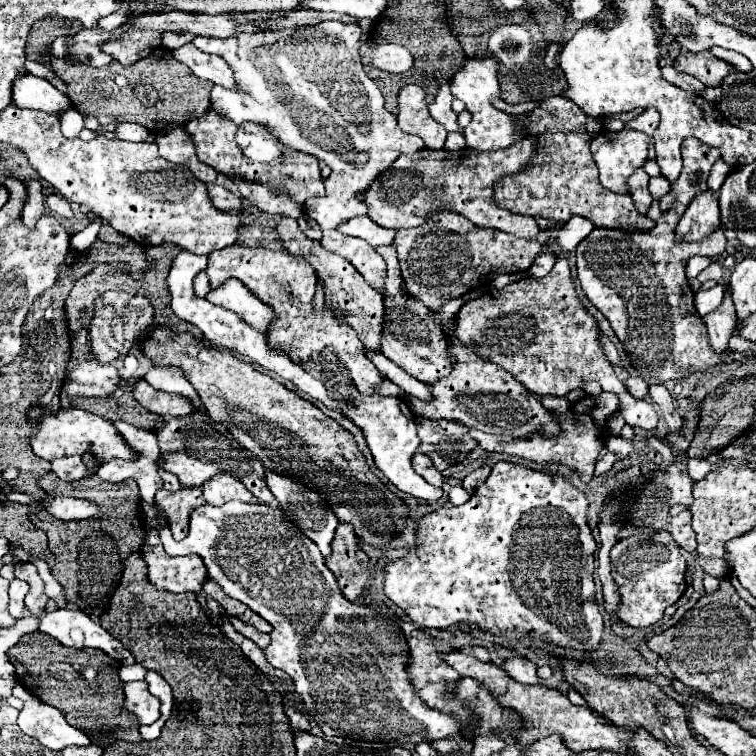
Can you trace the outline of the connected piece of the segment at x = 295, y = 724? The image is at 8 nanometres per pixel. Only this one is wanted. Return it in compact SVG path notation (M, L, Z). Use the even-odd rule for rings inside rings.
M289 708L289 710L287 710L287 718L289 718L289 724L291 724L291 730L293 730L293 732L307 732L307 730L311 728L307 716L305 716L301 710Z

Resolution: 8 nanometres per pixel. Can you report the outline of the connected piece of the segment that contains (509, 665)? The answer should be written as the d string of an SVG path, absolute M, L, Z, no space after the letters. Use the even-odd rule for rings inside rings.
M513 654L513 656L509 656L503 664L501 664L501 668L505 670L505 674L509 676L509 678L513 678L513 680L517 680L517 682L521 682L521 684L537 684L539 682L539 678L537 678L537 666L533 664L533 662L529 662L527 658L523 658L523 656L519 656L519 654Z

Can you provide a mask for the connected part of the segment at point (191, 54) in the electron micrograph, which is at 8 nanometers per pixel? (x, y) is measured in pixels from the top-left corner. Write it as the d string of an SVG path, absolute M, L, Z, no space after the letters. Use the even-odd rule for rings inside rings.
M187 42L175 50L171 50L173 58L187 64L191 72L201 78L209 80L213 84L221 84L225 88L233 88L233 70L225 60L217 54L205 54L199 48L193 46L193 42Z

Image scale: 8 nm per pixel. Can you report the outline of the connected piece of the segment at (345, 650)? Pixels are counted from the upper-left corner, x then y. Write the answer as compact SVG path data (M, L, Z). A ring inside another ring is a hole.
M117 420L117 422L115 422L115 427L116 427L116 428L117 428L117 430L119 430L119 432L121 432L121 434L123 434L123 436L125 436L125 441L126 441L126 442L127 442L127 444L129 444L129 446L131 446L131 447L132 447L132 448L133 448L133 449L134 449L134 450L135 450L135 451L136 451L136 452L137 452L137 460L135 460L135 462L121 462L121 460L111 460L111 462L109 462L109 464L101 464L101 466L99 466L99 470L97 470L97 476L101 476L101 480L105 480L105 482L123 482L123 480L127 480L127 478L133 478L133 480L135 480L135 482L137 482L137 486L139 486L139 494L141 494L141 500L143 500L143 502L145 502L145 504L153 504L153 503L154 503L154 501L155 501L155 504L157 504L157 506L159 506L159 508L161 508L161 510L163 510L163 512L165 512L165 516L167 516L167 522L169 522L169 528L171 528L171 532L173 532L173 538L177 538L177 540L183 540L183 542L175 542L175 546L205 546L205 566L207 566L207 574L209 574L209 578L211 578L211 580L207 580L207 582L205 582L205 584L203 584L203 592L205 592L205 594L207 594L207 598L205 598L205 610L207 610L207 616L209 616L209 620L211 620L211 622L213 622L213 624L215 624L215 626L217 626L217 628L219 628L219 630L221 630L221 632L223 632L223 634L225 634L225 638L229 638L229 640L231 640L231 642L235 642L235 644L237 644L237 646L239 646L239 648L241 648L241 650L243 650L243 654L245 654L245 656L247 656L247 658L249 658L249 660L251 660L251 662L253 662L253 664L255 664L255 666L257 666L257 668L259 668L259 670L261 670L261 672L263 672L263 674L265 674L265 676L269 676L269 678L279 678L279 680L289 680L289 676L291 676L291 680L293 680L293 684L295 684L295 692L297 692L297 694L299 694L299 696L301 696L301 700L303 700L303 704L305 704L305 708L307 708L307 714L309 714L309 718L313 718L313 720L315 720L315 722L317 722L317 724L319 724L319 728L321 728L321 732L323 732L323 734L325 734L325 736L341 736L341 738L353 738L353 740L373 740L373 742L395 742L395 744L419 744L419 742L433 742L433 740L439 740L439 738L449 738L449 736L453 736L453 734L459 734L459 724L457 724L457 720L453 720L453 718L451 718L451 716L445 716L445 714L441 714L441 712L433 712L433 708L425 708L425 704L421 704L421 700L417 700L417 696L413 696L413 686L411 686L411 684L409 684L409 676L407 676L407 672L405 672L405 656L409 656L409 652L407 652L407 644L405 644L405 636L403 636L403 632L401 632L401 628L399 628L399 626L397 626L397 622L395 622L395 620L393 620L393 618L389 618L389 620L387 620L387 618L383 618L383 616L381 616L381 614L379 614L379 612L375 612L375 610L371 610L371 608L367 608L367 606L355 606L355 604L351 604L351 602L349 602L349 600L347 600L347 598L345 598L345 596L343 596L343 594L341 594L341 590L339 590L339 586L337 586L337 580L335 580L335 576L333 576L333 572L331 572L331 570L329 570L329 568L327 568L327 566L325 566L325 562L323 562L323 556L329 556L329 552L331 552L331 542L333 542L333 534L335 534L335 528L337 528L337 524L339 524L339 520L337 520L337 516L335 516L335 514L333 514L333 512L331 512L331 508L329 508L329 506L327 506L327 502L325 502L325 500L323 500L323 496L321 496L321 494L317 494L317 492L315 492L315 490L309 490L309 488L305 488L305 484L297 484L297 482L295 482L295 480L293 480L293 478L289 478L289 476L285 476L285 474L277 474L277 472L273 472L273 470L265 470L265 480L267 480L267 486L269 486L269 490L271 490L271 494L273 494L273 496L275 496L275 498L277 498L277 500L279 500L279 504L281 504L281 510L283 510L283 512L285 512L285 514L289 514L289 518L291 518L291 520L293 520L293 522L291 522L291 520L289 520L289 518L287 518L287 516L285 516L285 514L283 514L283 512L281 512L281 510L279 510L279 508L271 508L271 506L265 506L265 504L247 504L247 502L239 502L239 500L231 500L231 502L225 502L225 504L221 504L221 506L211 506L211 504L203 504L203 502L205 502L205 500L203 500L203 496L201 496L201 490L199 490L199 488L181 488L181 490L177 490L177 492L169 492L169 490L159 490L159 488L161 488L161 476L159 476L159 474L158 474L158 465L157 465L157 461L158 461L158 459L159 459L159 457L160 457L160 449L159 449L159 446L158 446L158 441L157 441L157 438L156 438L156 434L155 434L155 432L153 432L153 431L151 431L151 430L143 430L143 428L137 428L137 426L133 426L133 424L127 424L127 422L123 422L123 420ZM215 600L217 600L217 602L219 602L219 604L221 604L221 606L223 606L223 608L225 608L225 612L227 612L227 614L229 614L229 616L235 616L235 618L239 618L239 620L243 620L243 622L247 622L247 624L251 624L251 626L255 626L255 628L257 628L257 630L259 630L259 632L271 632L271 626L272 626L272 627L273 627L273 630L272 630L272 632L271 632L271 633L270 633L270 637L271 637L271 641L270 641L270 644L269 644L269 646L267 646L267 648L265 648L265 654L263 654L263 650L261 650L261 648L259 648L259 646L257 646L257 644L255 644L255 642L253 642L253 640L249 640L249 638L245 638L245 636L243 636L243 634L239 634L239 632L237 632L237 630L235 630L235 628L233 628L233 624L231 624L231 622L229 622L229 616L227 616L227 614L225 614L225 612L223 612L223 610L221 610L221 606L219 606L219 604L217 604L217 602L215 602Z

